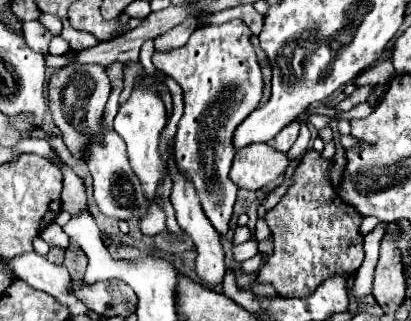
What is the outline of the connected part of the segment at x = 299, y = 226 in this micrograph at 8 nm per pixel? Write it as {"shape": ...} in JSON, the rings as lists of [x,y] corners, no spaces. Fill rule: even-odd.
{"shape":[[[308,150],[292,174],[294,184],[264,216],[274,236],[274,254],[260,268],[258,280],[270,282],[284,298],[306,298],[332,274],[356,272],[362,264],[364,250],[358,234],[362,216],[334,192],[330,182],[332,164],[320,152]]]}

